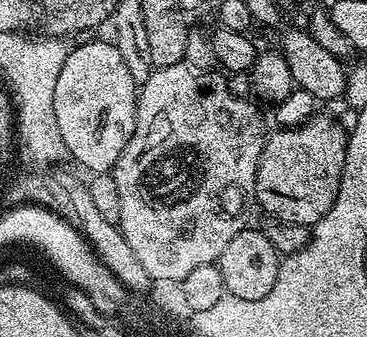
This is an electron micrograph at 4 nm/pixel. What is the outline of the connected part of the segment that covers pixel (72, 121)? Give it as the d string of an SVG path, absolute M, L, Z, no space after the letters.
M88 41L85 45L73 48L68 54L66 63L62 63L62 71L58 71L58 83L54 87L54 116L58 118L58 131L62 131L62 143L66 143L68 157L76 160L84 169L89 169L89 174L107 174L118 163L130 135L134 131L136 122L136 98L138 96L138 86L134 79L130 79L130 71L126 71L126 63L122 63L122 55L118 55L115 44L108 41Z

